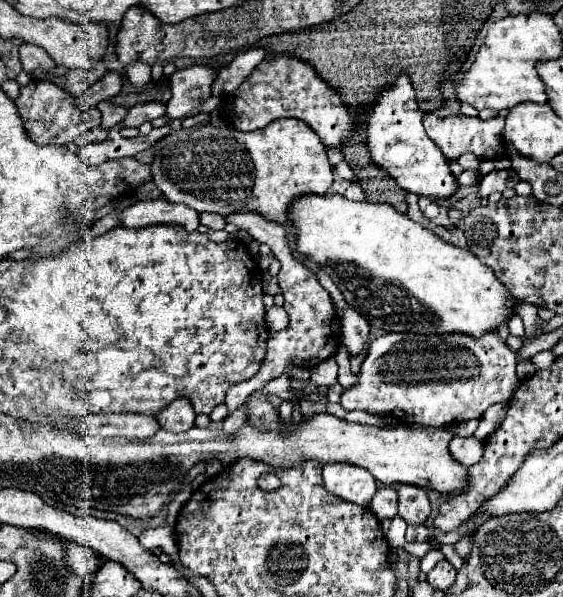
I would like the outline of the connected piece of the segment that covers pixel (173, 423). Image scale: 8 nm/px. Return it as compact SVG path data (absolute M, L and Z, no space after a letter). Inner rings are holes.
M177 397L161 413L157 413L161 429L171 433L183 433L185 429L191 429L195 425L195 417L197 415L193 413L193 405L187 397Z

